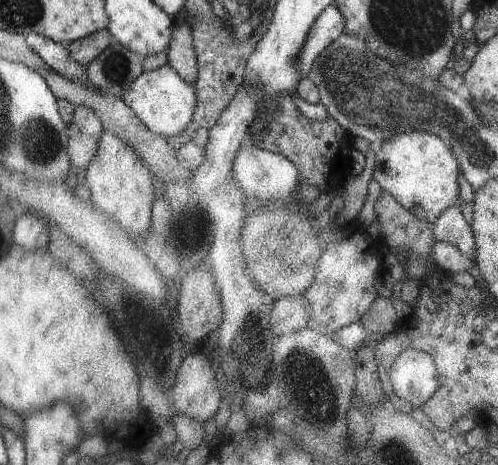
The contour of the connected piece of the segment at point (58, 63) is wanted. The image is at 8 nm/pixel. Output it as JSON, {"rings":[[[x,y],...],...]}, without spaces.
{"rings":[[[32,31],[25,35],[25,39],[32,51],[38,54],[56,72],[66,74],[68,78],[80,74],[80,68],[76,68],[76,66],[70,64],[70,54],[68,54],[65,44],[54,42],[51,38],[36,34]]]}

